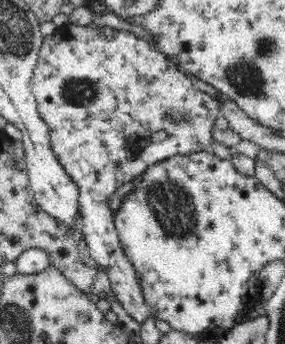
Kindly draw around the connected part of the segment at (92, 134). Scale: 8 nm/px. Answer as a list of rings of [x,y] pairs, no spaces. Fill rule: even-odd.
[[[70,23],[58,32],[56,36],[44,37],[42,46],[40,46],[40,52],[38,52],[38,58],[36,60],[36,66],[31,79],[32,94],[36,97],[36,108],[44,124],[48,125],[50,144],[52,145],[52,152],[56,153],[58,161],[68,176],[72,177],[72,181],[76,184],[76,188],[80,189],[78,194],[78,205],[80,205],[80,214],[82,214],[82,235],[88,240],[86,242],[87,247],[90,248],[89,253],[94,265],[100,265],[104,270],[102,272],[108,275],[113,294],[119,303],[125,308],[125,311],[136,322],[142,324],[148,316],[151,316],[148,305],[144,304],[144,295],[140,292],[140,281],[136,277],[136,271],[132,268],[132,263],[128,260],[124,249],[122,248],[118,231],[116,230],[115,215],[112,214],[112,210],[108,208],[108,202],[106,198],[110,198],[118,186],[122,186],[124,182],[130,182],[134,178],[140,176],[149,166],[156,163],[166,161],[167,158],[175,157],[176,155],[187,155],[193,152],[200,152],[202,150],[209,150],[212,143],[212,132],[214,122],[221,116],[220,107],[218,107],[218,101],[206,92],[202,92],[194,88],[194,84],[188,79],[188,76],[184,75],[184,72],[170,61],[167,56],[158,49],[158,46],[151,46],[151,43],[144,41],[136,37],[130,31],[114,30],[110,27],[90,28],[90,25],[76,26]]]

